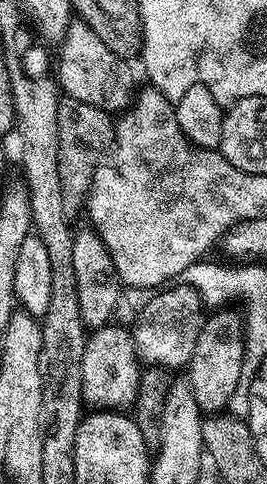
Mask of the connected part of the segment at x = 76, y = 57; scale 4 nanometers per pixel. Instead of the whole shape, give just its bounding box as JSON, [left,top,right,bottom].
[55,18,135,114]

